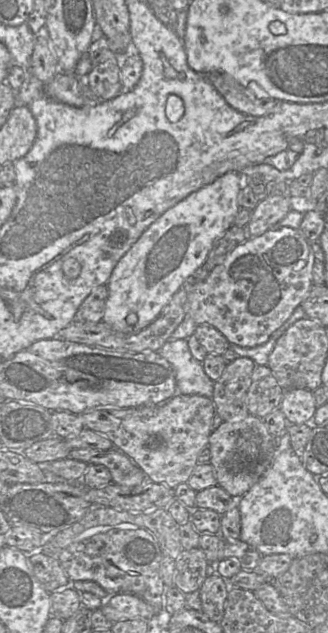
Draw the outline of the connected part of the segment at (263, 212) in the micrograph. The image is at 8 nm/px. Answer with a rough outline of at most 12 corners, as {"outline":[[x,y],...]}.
{"outline":[[269,195],[252,210],[248,238],[263,234],[291,210],[290,197]]}

